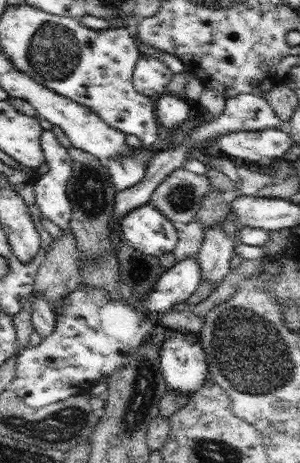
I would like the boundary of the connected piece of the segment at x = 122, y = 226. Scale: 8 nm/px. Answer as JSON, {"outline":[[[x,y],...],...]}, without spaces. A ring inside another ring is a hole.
{"outline":[[[150,203],[127,212],[119,222],[119,236],[141,253],[158,258],[177,246],[178,231]]]}

